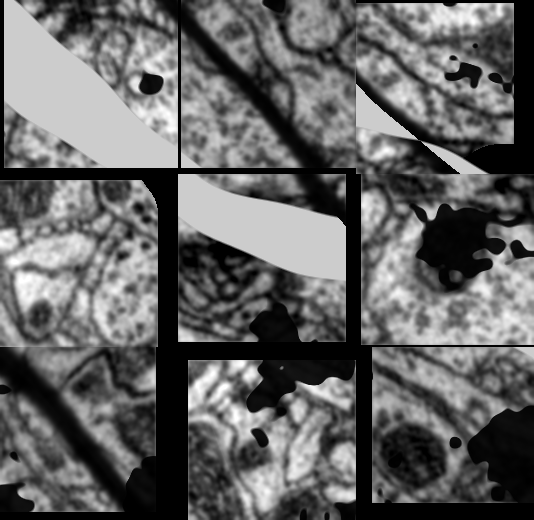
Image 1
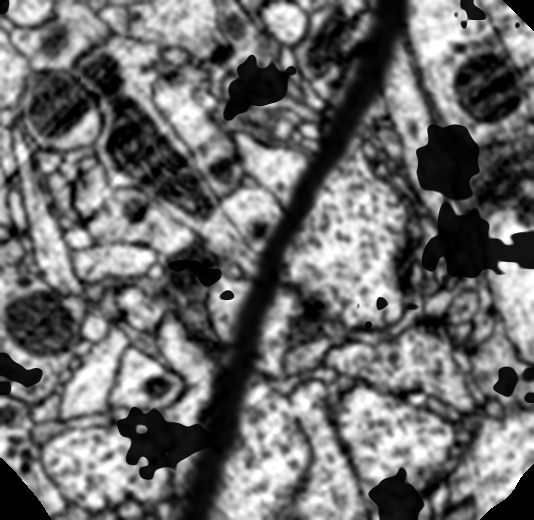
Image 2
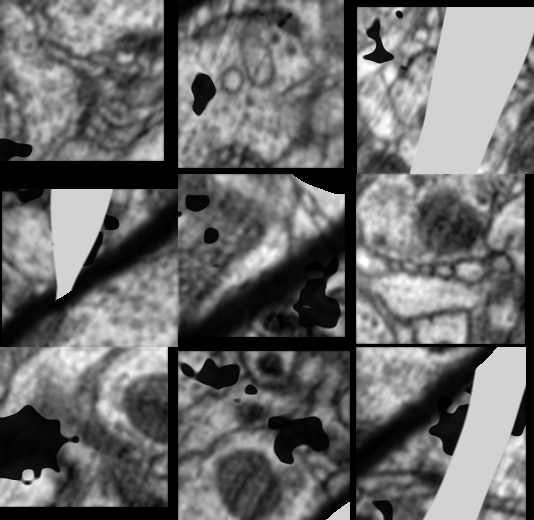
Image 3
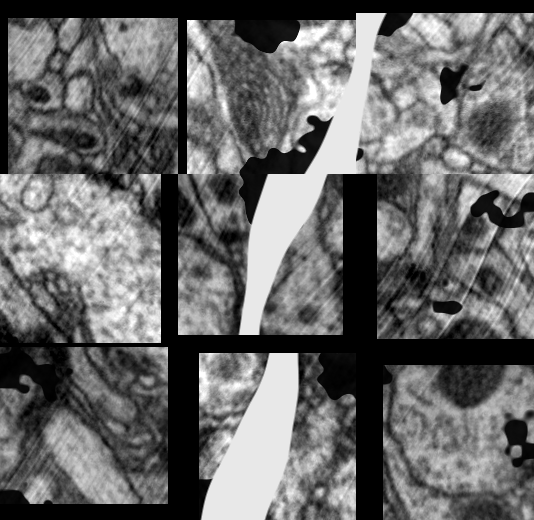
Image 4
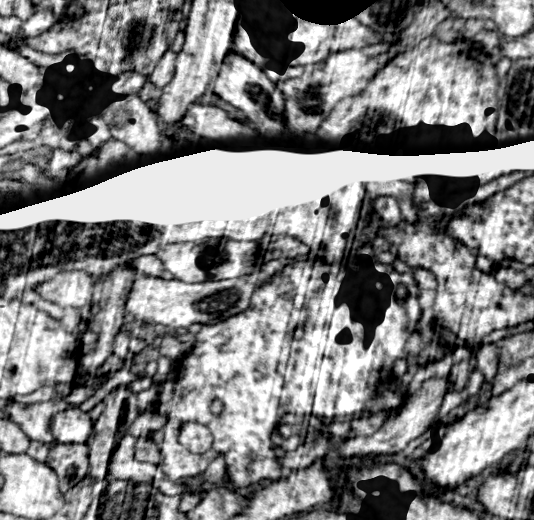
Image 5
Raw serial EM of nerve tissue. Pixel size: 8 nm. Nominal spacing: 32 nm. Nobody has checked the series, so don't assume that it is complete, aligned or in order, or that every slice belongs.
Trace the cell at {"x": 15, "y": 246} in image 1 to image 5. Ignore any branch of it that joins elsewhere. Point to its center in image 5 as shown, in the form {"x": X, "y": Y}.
{"x": 161, "y": 76}

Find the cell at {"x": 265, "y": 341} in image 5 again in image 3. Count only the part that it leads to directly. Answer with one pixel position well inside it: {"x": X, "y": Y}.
{"x": 137, "y": 335}

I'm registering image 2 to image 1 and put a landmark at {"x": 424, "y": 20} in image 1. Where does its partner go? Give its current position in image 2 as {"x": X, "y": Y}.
{"x": 286, "y": 452}

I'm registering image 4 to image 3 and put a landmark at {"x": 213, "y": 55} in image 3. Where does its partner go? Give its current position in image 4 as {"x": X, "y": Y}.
{"x": 94, "y": 195}

